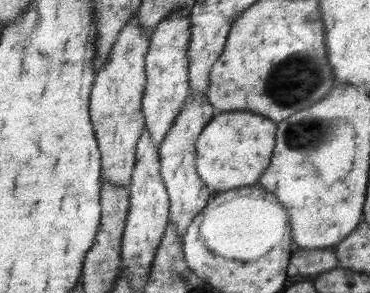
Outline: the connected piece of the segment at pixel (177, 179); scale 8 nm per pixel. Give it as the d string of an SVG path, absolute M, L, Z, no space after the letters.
M191 94L172 130L168 132L165 141L158 148L161 155L160 171L171 201L170 223L177 226L177 232L181 236L188 231L189 225L196 219L197 214L207 206L211 196L210 187L205 184L197 170L196 145L200 139L199 134L205 130L205 126L211 122L211 118L217 112L219 110L209 102L207 95Z

